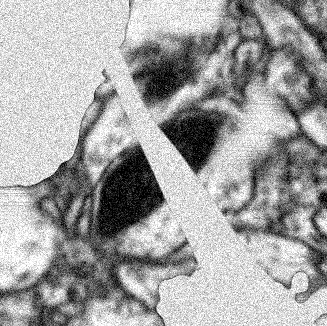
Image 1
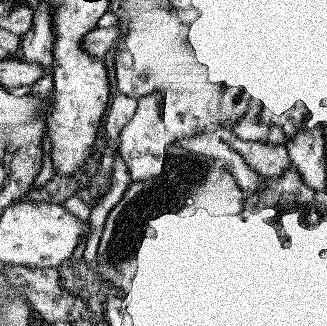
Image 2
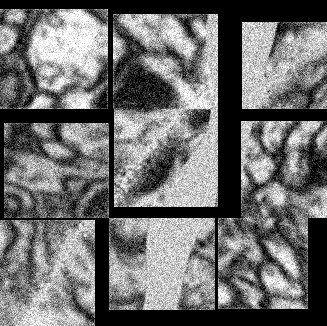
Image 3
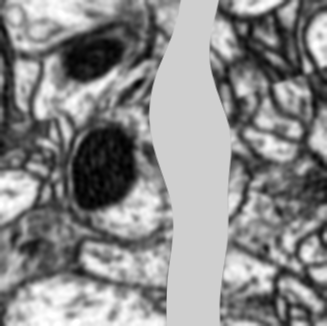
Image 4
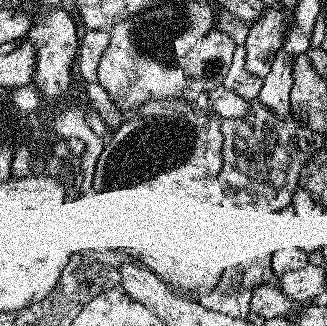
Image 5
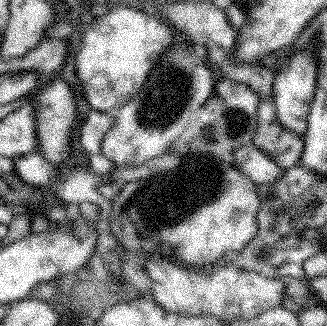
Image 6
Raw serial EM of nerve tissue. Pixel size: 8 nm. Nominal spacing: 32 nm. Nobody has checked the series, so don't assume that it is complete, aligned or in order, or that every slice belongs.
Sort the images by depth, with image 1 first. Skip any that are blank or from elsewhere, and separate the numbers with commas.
1, 2, 4, 5, 6, 3

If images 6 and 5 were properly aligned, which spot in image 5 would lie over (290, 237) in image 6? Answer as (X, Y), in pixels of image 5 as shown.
(254, 178)

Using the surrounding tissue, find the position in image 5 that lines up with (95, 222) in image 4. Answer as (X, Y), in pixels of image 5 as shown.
(131, 255)

